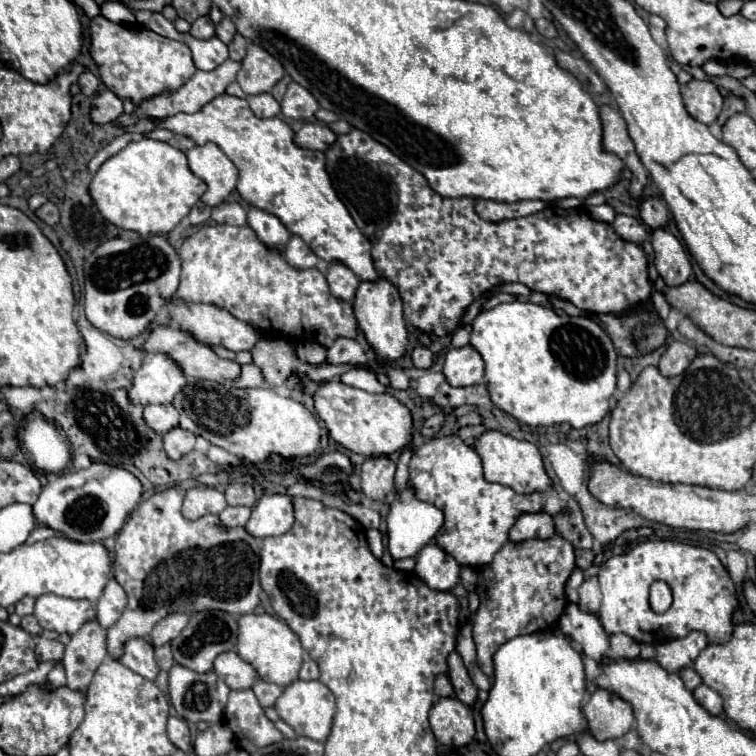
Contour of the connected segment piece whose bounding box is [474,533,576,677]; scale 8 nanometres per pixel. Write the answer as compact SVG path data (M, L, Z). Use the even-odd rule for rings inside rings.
M558 533L548 539L526 539L518 543L506 541L494 555L494 561L478 569L480 607L474 615L474 643L478 651L478 667L484 675L490 677L494 673L492 655L502 643L556 625L566 607L566 579L576 567L572 547L574 545ZM560 563L570 563L570 571Z

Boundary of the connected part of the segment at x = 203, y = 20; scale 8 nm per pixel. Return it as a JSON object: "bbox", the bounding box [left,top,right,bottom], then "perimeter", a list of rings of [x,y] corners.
{"bbox":[190,15,214,39],"perimeter":[[[208,15],[198,17],[198,19],[192,23],[190,35],[192,35],[192,37],[198,37],[198,39],[210,39],[210,37],[214,37],[214,23],[210,21],[210,17],[208,17]]]}

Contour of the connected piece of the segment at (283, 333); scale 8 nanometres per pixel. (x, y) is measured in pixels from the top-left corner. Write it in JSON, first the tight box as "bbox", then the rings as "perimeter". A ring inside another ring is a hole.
{"bbox":[176,225,360,347],"perimeter":[[[202,225],[194,235],[184,239],[178,255],[182,259],[182,277],[176,295],[182,297],[184,301],[212,303],[216,307],[230,311],[236,319],[254,325],[260,333],[286,339],[290,343],[312,341],[322,347],[330,347],[338,337],[348,337],[348,339],[358,337],[360,327],[354,317],[352,305],[330,295],[330,289],[326,287],[326,277],[316,267],[302,269],[302,271],[294,269],[292,265],[286,263],[284,251],[262,243],[248,225],[244,227]]]}

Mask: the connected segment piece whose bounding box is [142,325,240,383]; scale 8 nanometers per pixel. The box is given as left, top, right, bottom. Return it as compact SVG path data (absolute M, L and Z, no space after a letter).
M158 325L150 331L150 337L144 341L142 345L144 353L164 353L168 355L172 361L178 363L178 367L184 371L184 375L188 379L210 379L210 381L228 381L228 379L236 379L240 375L240 365L236 361L228 361L228 359L220 359L208 345L196 341L190 333L172 327L172 325Z

